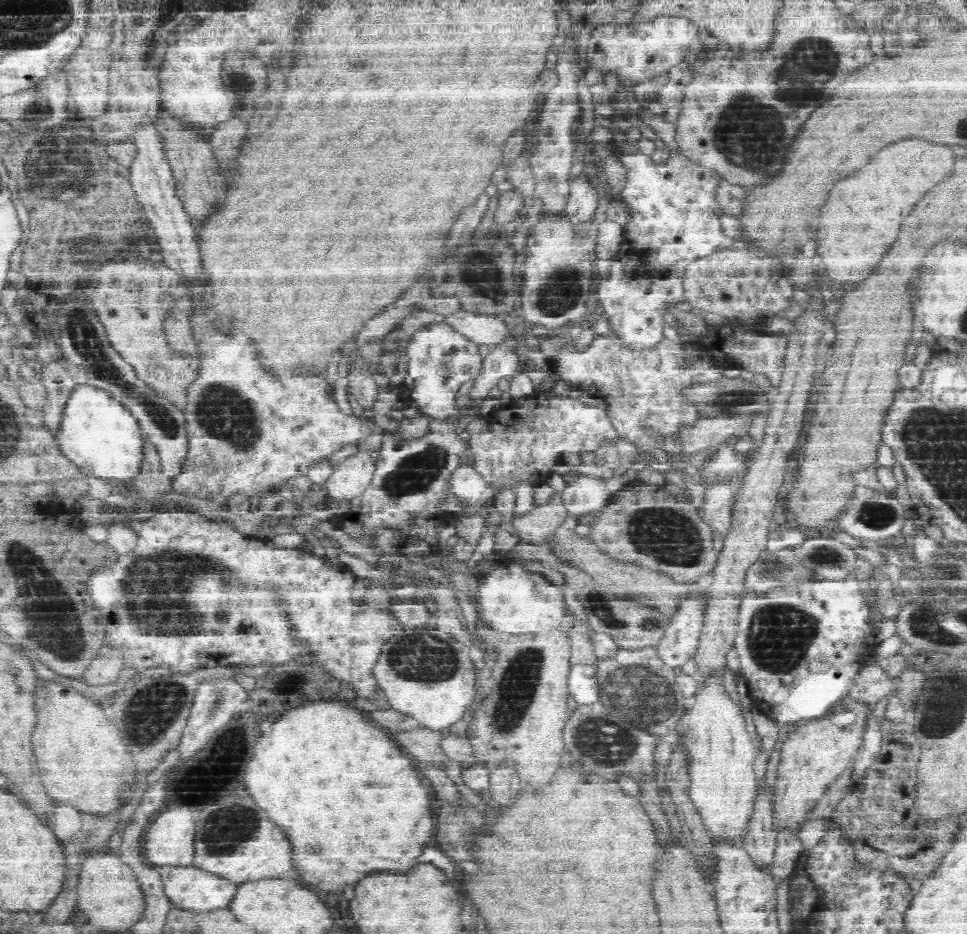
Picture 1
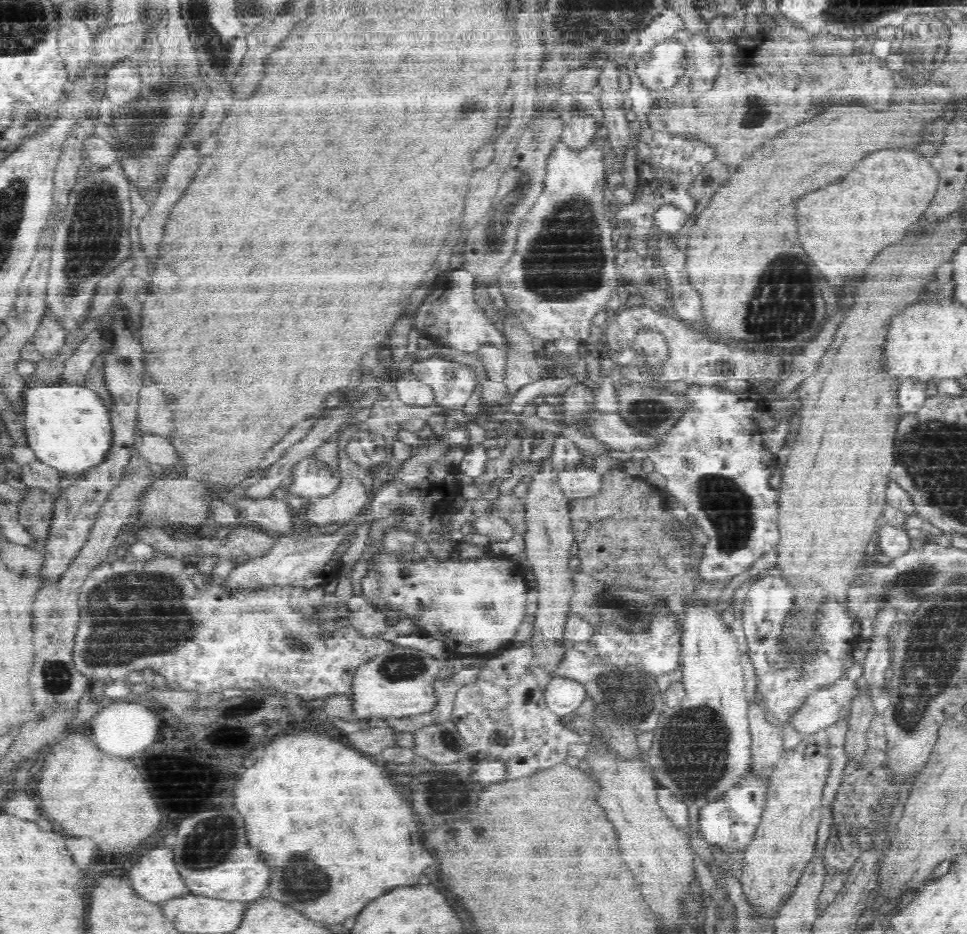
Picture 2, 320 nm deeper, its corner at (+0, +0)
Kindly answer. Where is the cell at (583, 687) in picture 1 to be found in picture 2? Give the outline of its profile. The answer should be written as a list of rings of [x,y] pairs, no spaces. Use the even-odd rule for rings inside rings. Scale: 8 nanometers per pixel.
[[[552,676],[543,695],[549,709],[560,718],[578,710],[588,697],[581,682],[564,676]]]

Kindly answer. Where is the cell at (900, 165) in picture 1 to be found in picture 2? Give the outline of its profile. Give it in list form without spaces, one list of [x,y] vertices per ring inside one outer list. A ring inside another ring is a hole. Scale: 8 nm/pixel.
[[[878,150],[876,154],[870,154],[868,158],[860,160],[856,164],[856,170],[848,174],[842,180],[836,180],[834,184],[828,184],[826,188],[820,188],[804,202],[800,202],[800,242],[806,248],[806,254],[818,256],[812,258],[824,280],[834,286],[844,286],[854,282],[862,272],[864,266],[874,258],[878,250],[888,246],[888,242],[896,242],[896,238],[902,238],[906,228],[924,214],[928,204],[938,192],[940,175],[932,167],[930,159],[922,156],[914,150]]]

